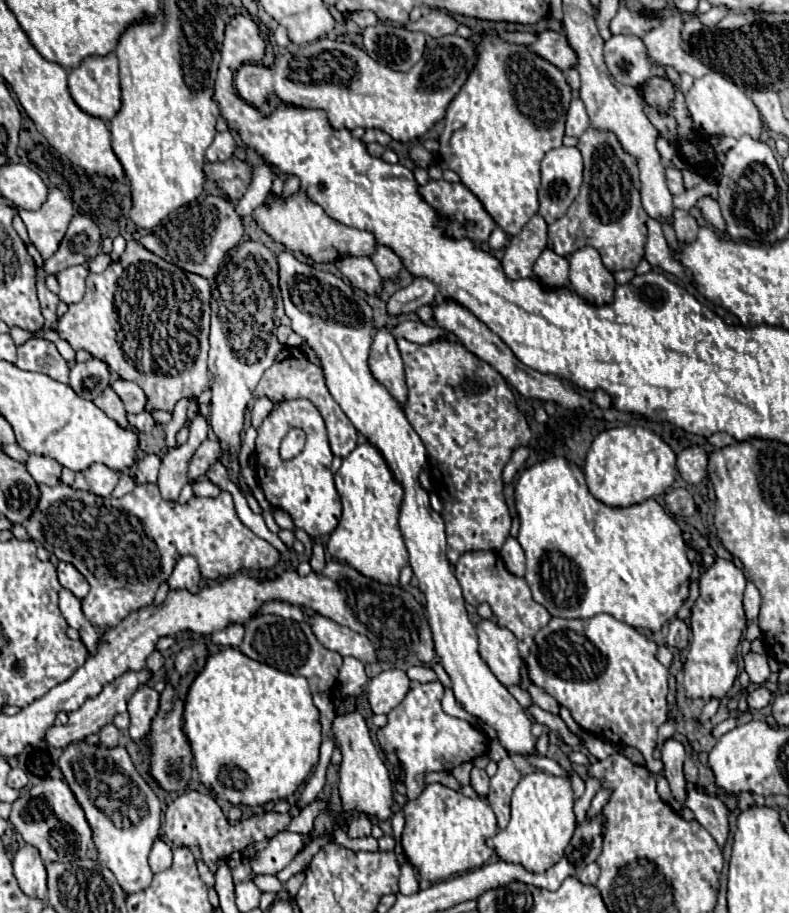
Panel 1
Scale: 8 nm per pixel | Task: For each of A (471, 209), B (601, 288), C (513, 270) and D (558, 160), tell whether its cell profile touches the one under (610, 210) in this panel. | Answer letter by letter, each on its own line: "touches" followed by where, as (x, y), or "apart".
A: apart
B: touches (597, 251)
C: touches (547, 235)
D: touches (579, 188)

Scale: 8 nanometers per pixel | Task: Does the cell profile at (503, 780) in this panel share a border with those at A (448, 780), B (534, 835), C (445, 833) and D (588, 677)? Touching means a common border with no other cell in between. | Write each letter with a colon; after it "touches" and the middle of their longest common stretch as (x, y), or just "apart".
A: apart
B: touches (510, 803)
C: touches (493, 812)
D: apart

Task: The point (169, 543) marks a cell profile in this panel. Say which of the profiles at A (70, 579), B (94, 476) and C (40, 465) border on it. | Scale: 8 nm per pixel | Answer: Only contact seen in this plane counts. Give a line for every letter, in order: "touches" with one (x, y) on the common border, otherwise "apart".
A: touches (79, 573)
B: touches (98, 495)
C: touches (48, 484)

